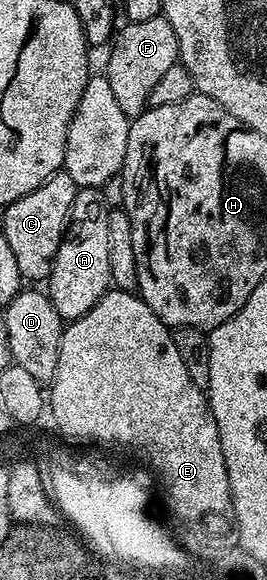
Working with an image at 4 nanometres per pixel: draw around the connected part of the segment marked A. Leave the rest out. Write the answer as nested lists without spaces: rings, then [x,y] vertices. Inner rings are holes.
[[[78,188],[75,203],[69,212],[71,228],[55,255],[53,270],[47,282],[51,303],[66,322],[87,315],[87,311],[91,311],[91,307],[95,307],[95,303],[99,303],[99,299],[111,288],[111,243],[107,243],[110,208],[100,189]]]

